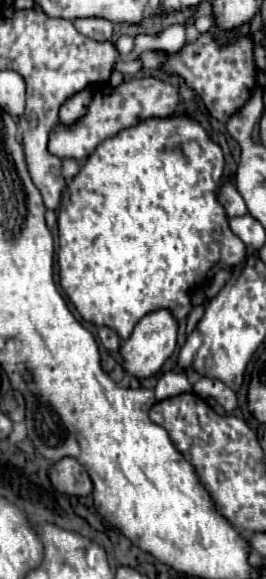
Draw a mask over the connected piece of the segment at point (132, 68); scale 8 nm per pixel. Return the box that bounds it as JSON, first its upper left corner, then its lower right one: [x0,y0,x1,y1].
[114,60,142,75]

